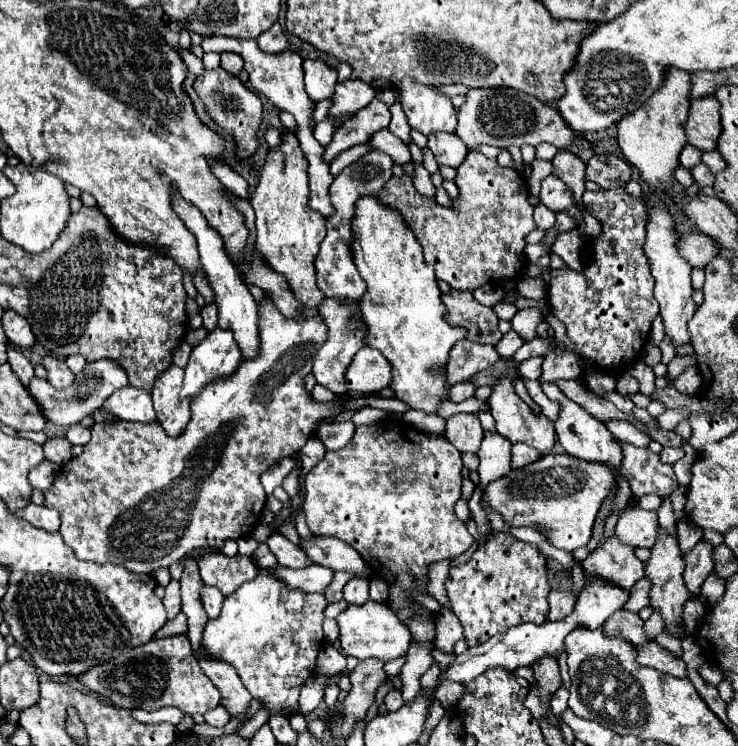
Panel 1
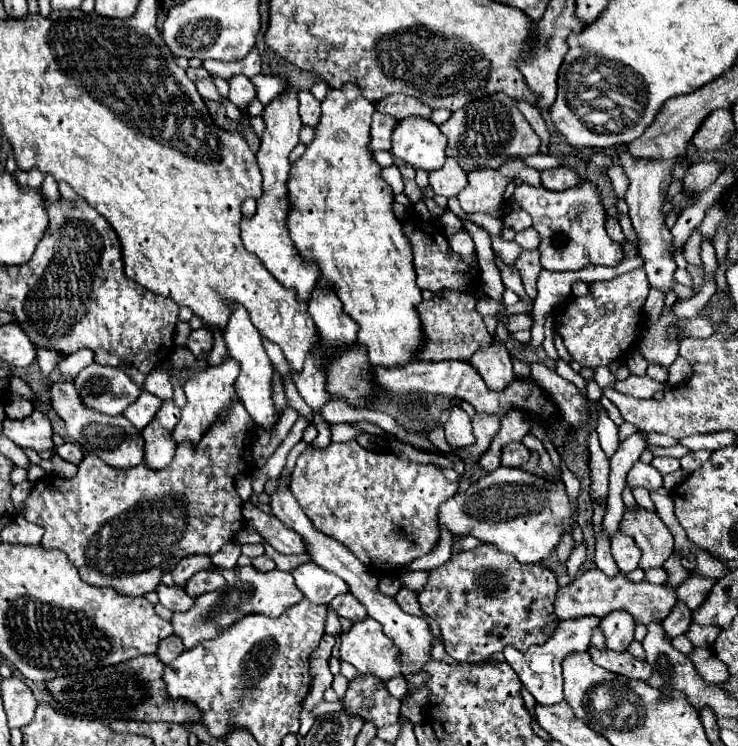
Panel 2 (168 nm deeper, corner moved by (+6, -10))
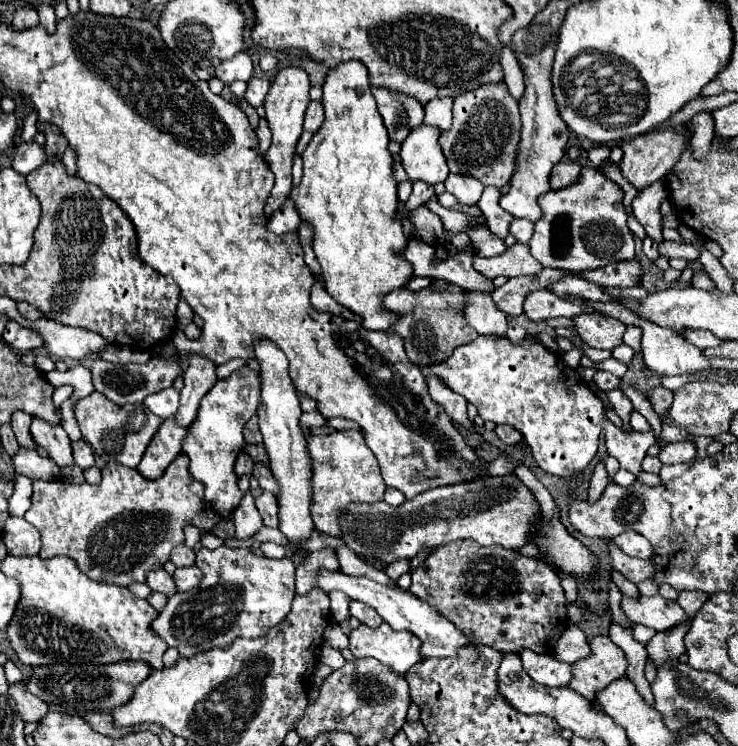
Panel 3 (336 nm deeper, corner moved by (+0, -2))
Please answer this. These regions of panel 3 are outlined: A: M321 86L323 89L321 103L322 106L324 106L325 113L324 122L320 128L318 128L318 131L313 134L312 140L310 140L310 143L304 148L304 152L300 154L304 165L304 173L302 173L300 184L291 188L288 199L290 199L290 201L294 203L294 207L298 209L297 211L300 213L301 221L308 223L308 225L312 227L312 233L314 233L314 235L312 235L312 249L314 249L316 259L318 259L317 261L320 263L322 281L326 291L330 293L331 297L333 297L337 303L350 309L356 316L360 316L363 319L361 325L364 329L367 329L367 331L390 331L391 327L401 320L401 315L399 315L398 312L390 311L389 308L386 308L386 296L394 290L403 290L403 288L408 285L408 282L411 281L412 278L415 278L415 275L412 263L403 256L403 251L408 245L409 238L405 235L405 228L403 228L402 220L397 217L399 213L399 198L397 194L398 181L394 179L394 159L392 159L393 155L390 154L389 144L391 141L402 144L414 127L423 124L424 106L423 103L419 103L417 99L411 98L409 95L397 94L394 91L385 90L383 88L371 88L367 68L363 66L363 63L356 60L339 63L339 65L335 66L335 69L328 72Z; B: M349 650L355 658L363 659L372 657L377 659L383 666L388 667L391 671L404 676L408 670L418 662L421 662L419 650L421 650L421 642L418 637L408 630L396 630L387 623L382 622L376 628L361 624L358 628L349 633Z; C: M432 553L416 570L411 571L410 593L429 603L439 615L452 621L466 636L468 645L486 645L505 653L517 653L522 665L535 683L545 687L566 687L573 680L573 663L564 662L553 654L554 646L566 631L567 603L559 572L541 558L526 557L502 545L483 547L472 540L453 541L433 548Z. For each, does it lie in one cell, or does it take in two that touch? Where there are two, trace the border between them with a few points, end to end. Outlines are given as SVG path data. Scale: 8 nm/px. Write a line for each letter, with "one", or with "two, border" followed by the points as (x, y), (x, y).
A: two, border (371, 88), (371, 94), (375, 99), (376, 107), (387, 136), (391, 140)
B: one
C: two, border (519, 653), (523, 648), (530, 648), (541, 653), (551, 653)

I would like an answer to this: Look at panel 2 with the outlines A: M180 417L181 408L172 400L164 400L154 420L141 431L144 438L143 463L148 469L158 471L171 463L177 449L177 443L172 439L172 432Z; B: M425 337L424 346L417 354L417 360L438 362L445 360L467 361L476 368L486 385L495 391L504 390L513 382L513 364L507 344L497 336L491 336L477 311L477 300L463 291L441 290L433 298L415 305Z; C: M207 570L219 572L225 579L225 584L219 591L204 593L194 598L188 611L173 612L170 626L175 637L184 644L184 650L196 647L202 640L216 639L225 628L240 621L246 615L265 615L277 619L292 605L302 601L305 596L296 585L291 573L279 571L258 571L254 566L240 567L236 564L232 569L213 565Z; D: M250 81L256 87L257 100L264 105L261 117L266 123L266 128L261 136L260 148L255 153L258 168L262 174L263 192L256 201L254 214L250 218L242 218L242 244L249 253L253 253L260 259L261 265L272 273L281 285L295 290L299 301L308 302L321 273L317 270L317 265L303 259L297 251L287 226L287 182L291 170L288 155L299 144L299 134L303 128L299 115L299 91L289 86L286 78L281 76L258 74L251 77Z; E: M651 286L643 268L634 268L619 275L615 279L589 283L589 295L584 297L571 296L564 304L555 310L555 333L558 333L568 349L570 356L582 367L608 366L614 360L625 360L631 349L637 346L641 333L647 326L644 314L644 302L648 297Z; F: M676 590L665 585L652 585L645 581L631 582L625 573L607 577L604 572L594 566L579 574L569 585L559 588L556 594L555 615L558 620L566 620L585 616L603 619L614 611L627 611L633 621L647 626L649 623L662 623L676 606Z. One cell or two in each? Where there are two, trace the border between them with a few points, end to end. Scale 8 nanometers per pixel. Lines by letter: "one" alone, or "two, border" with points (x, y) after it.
A: one
B: two, border (492, 336), (488, 344), (481, 345), (469, 358), (469, 361)
C: one
D: two, border (289, 86), (276, 95), (264, 106)
E: one
F: one

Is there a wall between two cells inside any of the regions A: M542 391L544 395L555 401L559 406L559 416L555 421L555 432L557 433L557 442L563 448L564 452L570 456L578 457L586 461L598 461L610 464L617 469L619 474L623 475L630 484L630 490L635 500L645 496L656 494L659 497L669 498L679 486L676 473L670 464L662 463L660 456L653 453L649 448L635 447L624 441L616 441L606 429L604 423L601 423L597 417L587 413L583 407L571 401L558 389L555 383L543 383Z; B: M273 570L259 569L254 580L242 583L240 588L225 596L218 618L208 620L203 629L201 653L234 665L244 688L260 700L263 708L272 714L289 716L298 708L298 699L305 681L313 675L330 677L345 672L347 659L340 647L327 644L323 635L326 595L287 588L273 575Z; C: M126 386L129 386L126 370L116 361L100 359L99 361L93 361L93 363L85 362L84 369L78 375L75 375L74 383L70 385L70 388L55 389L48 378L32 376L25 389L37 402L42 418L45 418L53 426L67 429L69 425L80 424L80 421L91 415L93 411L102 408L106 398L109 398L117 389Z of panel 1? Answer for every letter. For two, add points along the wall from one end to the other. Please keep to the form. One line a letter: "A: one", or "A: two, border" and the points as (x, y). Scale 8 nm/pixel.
A: two, border (617, 441), (616, 444), (621, 451), (618, 470)
B: two, border (326, 643), (317, 655), (314, 674)
C: one

